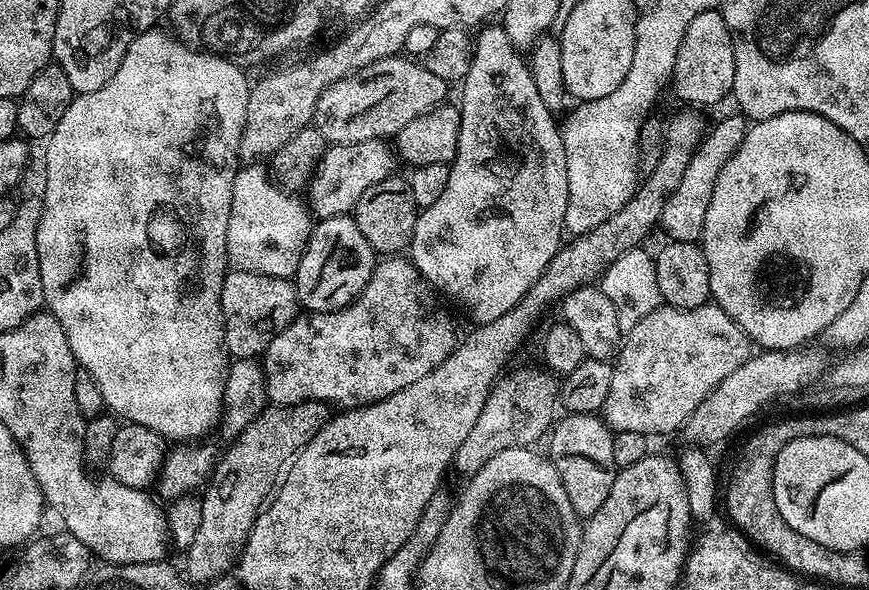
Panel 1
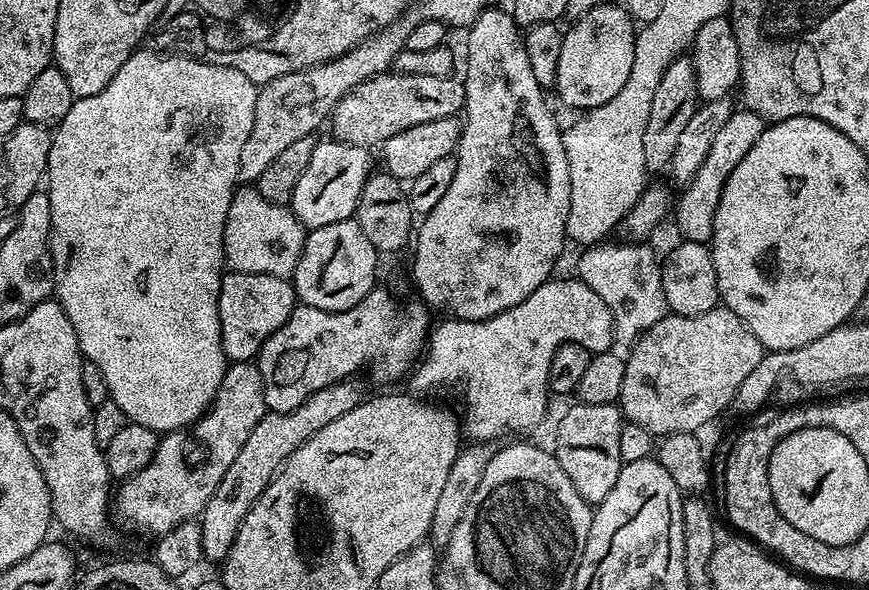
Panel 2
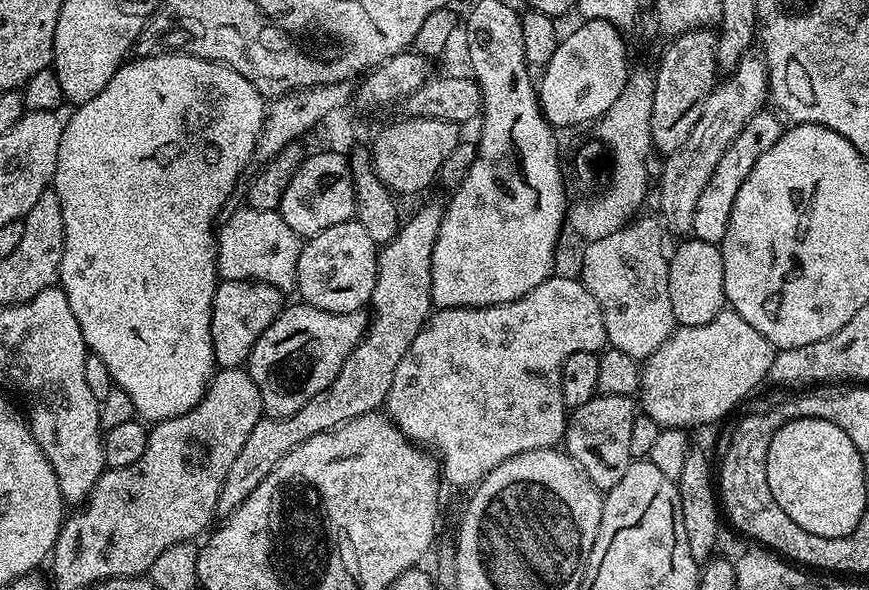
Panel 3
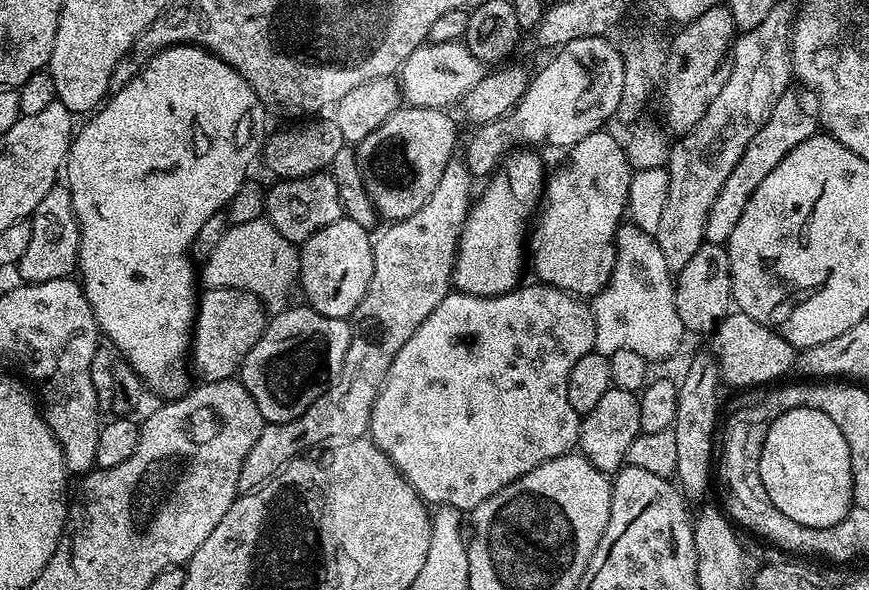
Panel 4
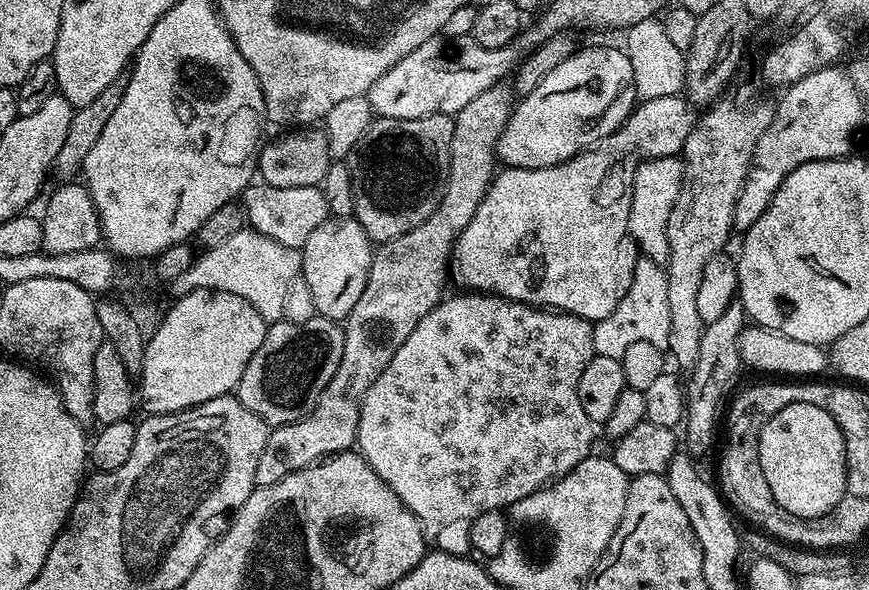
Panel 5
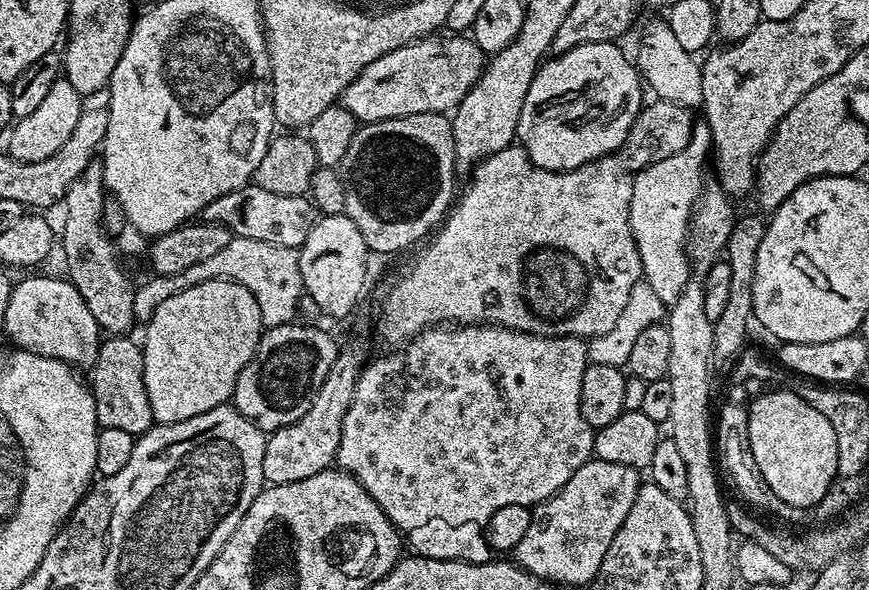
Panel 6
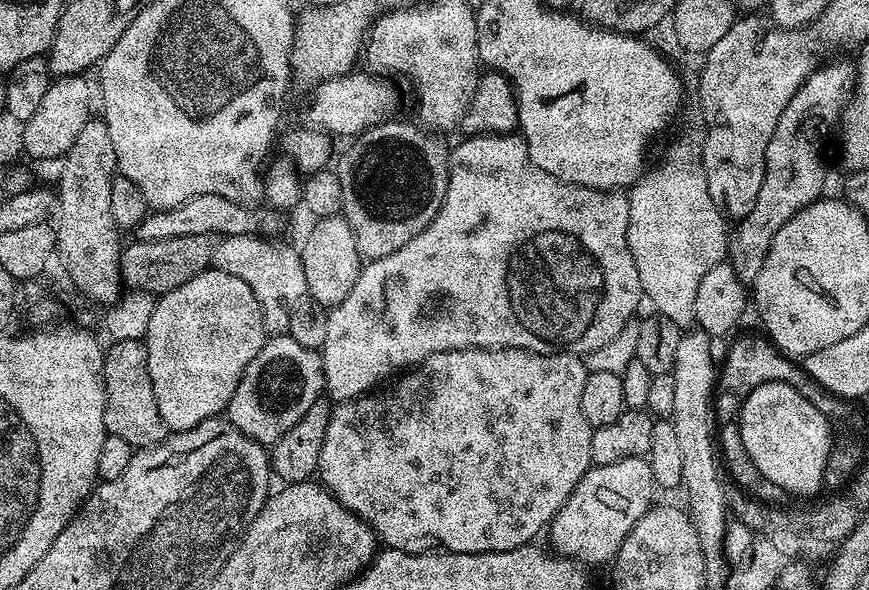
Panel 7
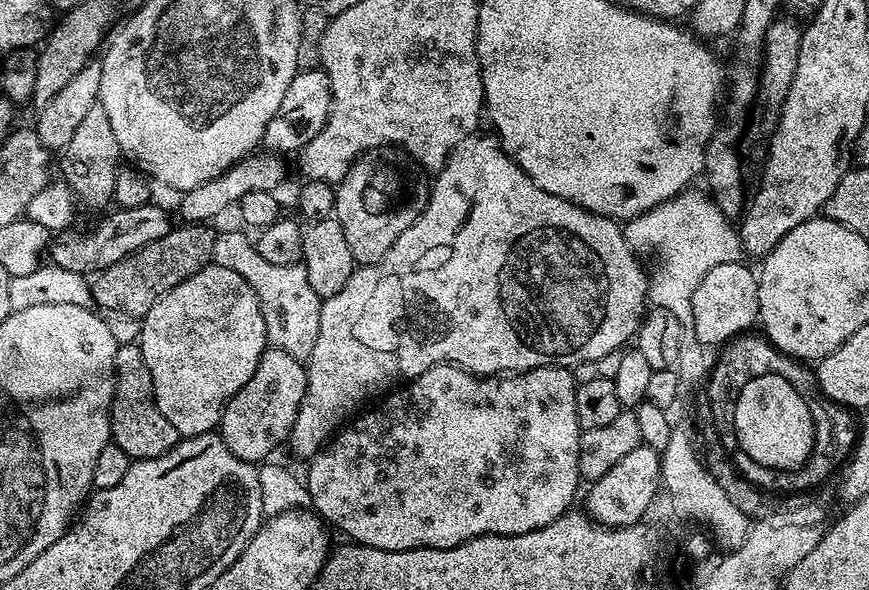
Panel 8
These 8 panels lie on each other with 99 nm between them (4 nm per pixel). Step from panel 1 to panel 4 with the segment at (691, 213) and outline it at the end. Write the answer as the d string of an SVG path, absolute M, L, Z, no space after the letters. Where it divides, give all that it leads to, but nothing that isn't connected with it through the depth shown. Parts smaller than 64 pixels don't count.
M789 90L782 98L778 98L778 106L762 126L762 130L758 130L758 134L750 138L750 146L746 146L742 158L738 158L738 166L734 166L730 178L726 178L726 186L718 190L718 198L714 198L714 206L710 206L710 214L706 220L704 238L707 243L727 245L730 234L734 234L734 226L738 226L738 218L742 218L742 210L746 210L746 204L750 202L754 190L758 190L762 178L766 178L766 174L770 174L770 170L774 170L774 166L778 166L778 162L782 162L782 158L786 158L786 154L794 150L794 146L817 135L818 124L813 113L808 113L800 105L794 92Z

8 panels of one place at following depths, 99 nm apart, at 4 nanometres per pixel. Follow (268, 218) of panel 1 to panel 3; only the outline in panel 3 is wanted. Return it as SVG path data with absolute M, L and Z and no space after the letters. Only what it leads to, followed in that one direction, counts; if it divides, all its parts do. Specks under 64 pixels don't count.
M241 206L232 212L230 222L219 225L216 270L225 280L257 280L274 286L281 294L288 294L296 287L301 247L301 237L286 226L279 211L267 212Z

